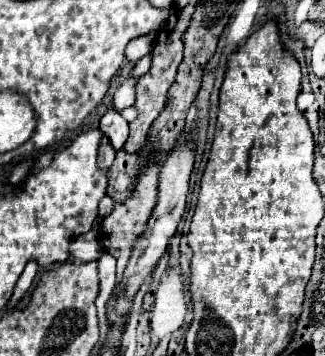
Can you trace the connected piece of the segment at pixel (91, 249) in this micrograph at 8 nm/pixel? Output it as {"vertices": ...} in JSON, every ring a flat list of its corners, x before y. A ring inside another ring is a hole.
{"vertices":[[91,229,88,233,81,235,70,243,70,255,80,261,96,261,102,255,100,247,100,234]]}

